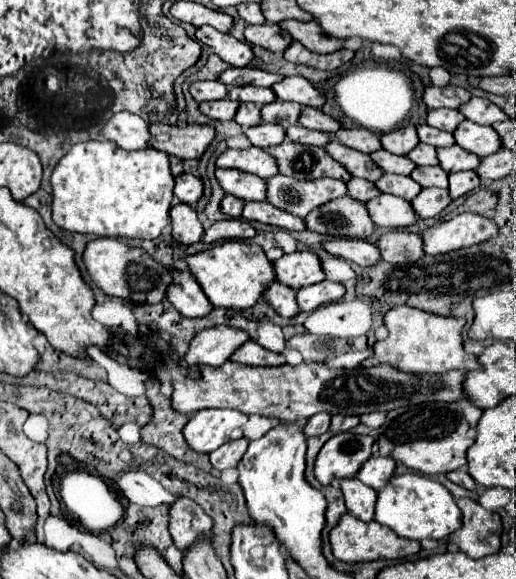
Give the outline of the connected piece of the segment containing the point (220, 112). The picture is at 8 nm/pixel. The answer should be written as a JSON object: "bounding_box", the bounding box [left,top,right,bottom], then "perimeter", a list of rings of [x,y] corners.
{"bounding_box":[200,98,238,120],"perimeter":[[[222,98],[222,100],[212,100],[212,102],[202,102],[200,104],[200,110],[214,118],[214,120],[232,120],[236,110],[238,110],[238,102],[234,100],[228,100],[228,98]]]}

